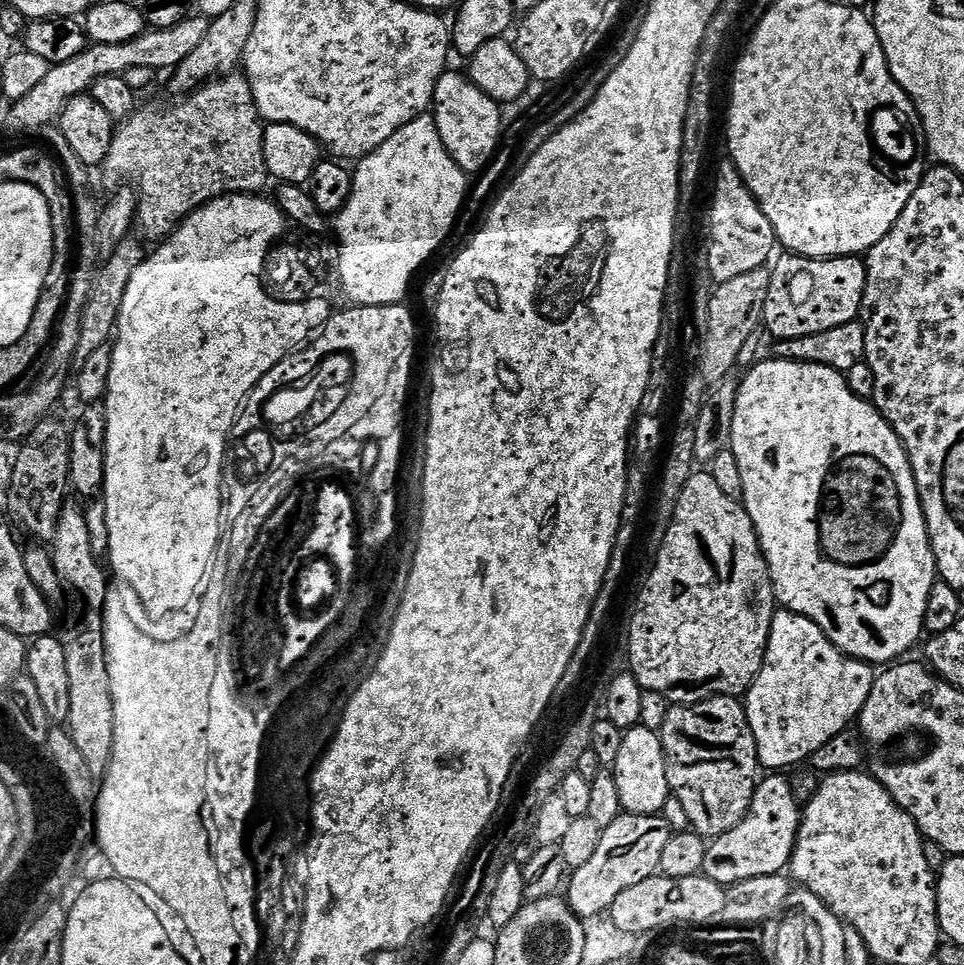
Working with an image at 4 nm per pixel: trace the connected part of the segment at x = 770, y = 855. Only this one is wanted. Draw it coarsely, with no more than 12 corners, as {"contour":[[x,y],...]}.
{"contour":[[757,785],[738,826],[706,849],[701,875],[725,888],[779,875],[802,814]]}

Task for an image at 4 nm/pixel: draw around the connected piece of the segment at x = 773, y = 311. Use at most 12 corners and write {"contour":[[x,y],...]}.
{"contour":[[784,254],[762,328],[773,341],[861,315],[860,256]]}

